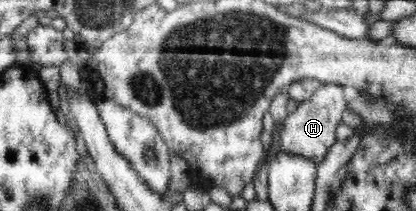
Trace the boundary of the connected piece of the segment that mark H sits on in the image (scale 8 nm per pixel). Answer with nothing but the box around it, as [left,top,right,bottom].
[278,83,347,166]

